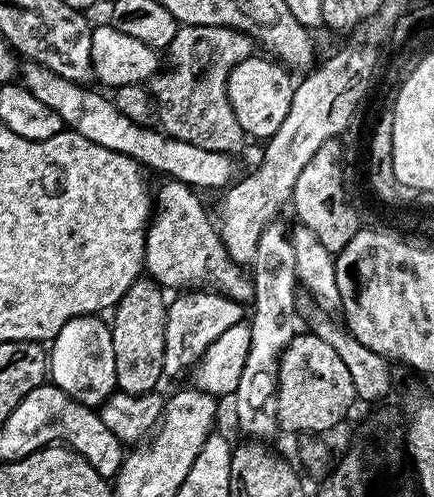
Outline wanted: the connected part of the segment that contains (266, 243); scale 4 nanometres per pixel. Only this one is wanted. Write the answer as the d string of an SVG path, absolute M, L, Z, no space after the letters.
M274 220L261 232L260 240L257 242L257 254L253 263L253 281L255 284L255 296L253 307L255 311L250 311L249 325L251 328L251 343L249 344L249 356L245 360L245 369L241 371L241 380L237 384L233 395L235 401L235 418L239 421L239 426L244 430L244 435L250 436L255 440L267 440L271 433L276 433L277 423L274 413L263 414L263 409L272 405L275 391L279 385L279 372L281 369L281 359L283 350L290 342L295 339L296 334L300 333L301 320L300 311L295 302L295 286L297 290L297 279L295 276L295 249L289 237L289 226Z

